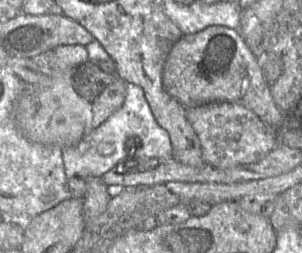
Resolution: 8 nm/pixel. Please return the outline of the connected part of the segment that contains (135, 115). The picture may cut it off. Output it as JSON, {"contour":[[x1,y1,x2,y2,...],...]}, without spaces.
{"contour":[[126,82,126,95,122,107,99,127,89,131,76,146,63,148,62,158,67,179,72,177,86,179,87,177,101,178,117,165,125,163,128,159,132,160,133,156,132,167,136,167,143,159,147,158,171,159,173,158,173,149,168,132,155,120,143,89,140,86]]}

